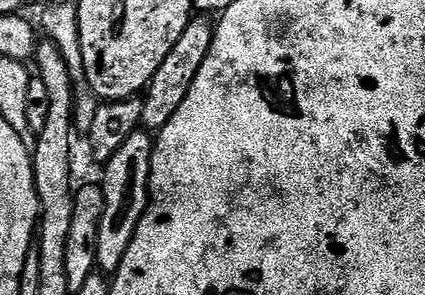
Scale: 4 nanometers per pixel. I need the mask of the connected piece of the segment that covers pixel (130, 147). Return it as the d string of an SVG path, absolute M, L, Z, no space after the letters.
M138 129L123 145L119 145L119 153L104 164L105 212L99 225L99 245L97 246L97 267L105 273L115 273L121 267L131 241L135 237L137 227L145 216L145 208L149 206L149 174L153 160L154 140L150 132Z

